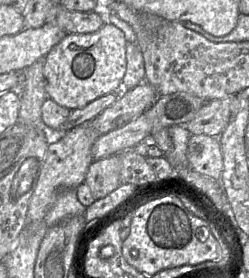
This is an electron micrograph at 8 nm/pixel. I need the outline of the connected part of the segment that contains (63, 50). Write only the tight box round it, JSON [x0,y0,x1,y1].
[44,22,126,111]

